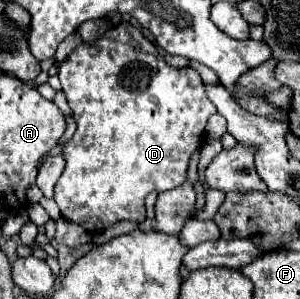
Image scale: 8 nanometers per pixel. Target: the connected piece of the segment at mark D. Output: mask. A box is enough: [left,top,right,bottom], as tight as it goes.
[55,25,215,231]

